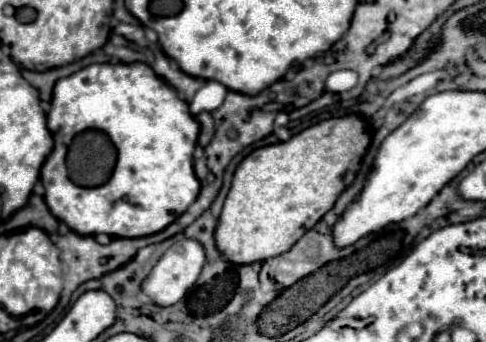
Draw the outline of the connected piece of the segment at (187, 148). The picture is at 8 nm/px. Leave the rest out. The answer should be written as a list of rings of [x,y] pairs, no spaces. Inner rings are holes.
[[[134,62],[134,64],[90,64],[86,68],[82,68],[80,72],[74,72],[72,76],[68,78],[62,78],[56,82],[54,86],[54,96],[52,96],[52,108],[48,112],[48,128],[54,136],[54,142],[58,142],[58,145],[54,147],[51,154],[46,160],[46,164],[42,166],[40,181],[46,188],[46,204],[50,208],[50,212],[62,220],[70,230],[74,230],[76,234],[82,234],[82,236],[96,236],[96,234],[108,234],[108,236],[118,236],[118,238],[140,238],[140,236],[150,236],[150,234],[156,234],[160,230],[164,230],[168,224],[172,224],[180,214],[184,214],[188,210],[188,206],[196,200],[198,192],[200,192],[200,180],[196,178],[194,174],[194,166],[192,166],[192,154],[194,154],[194,148],[196,148],[196,140],[198,140],[198,132],[200,132],[200,126],[198,122],[192,118],[190,110],[188,110],[188,104],[178,96],[178,92],[168,86],[162,78],[158,78],[154,74],[154,70],[142,62]],[[85,130],[99,130],[104,132],[110,140],[113,142],[117,150],[117,162],[109,180],[102,186],[96,186],[96,188],[80,188],[80,186],[74,184],[68,177],[66,167],[66,155],[67,147],[66,142],[70,142],[70,138],[74,138],[74,134],[78,134]]]

